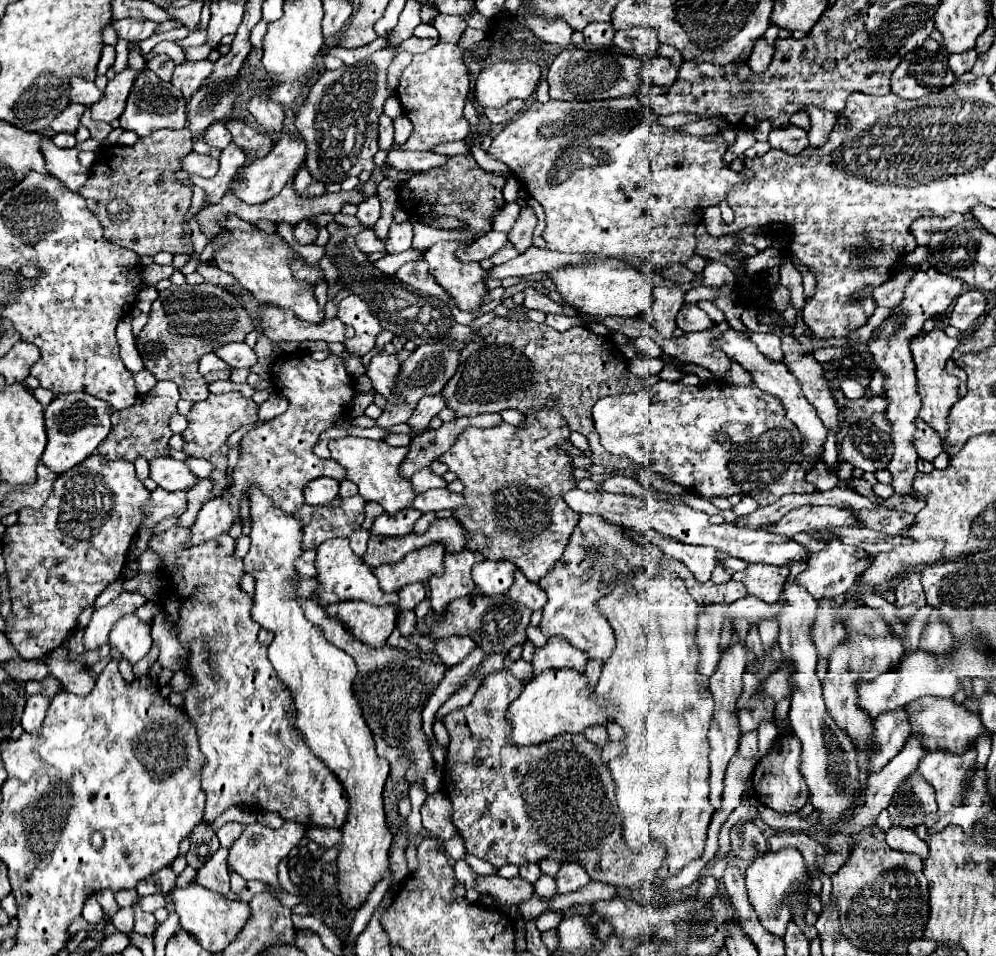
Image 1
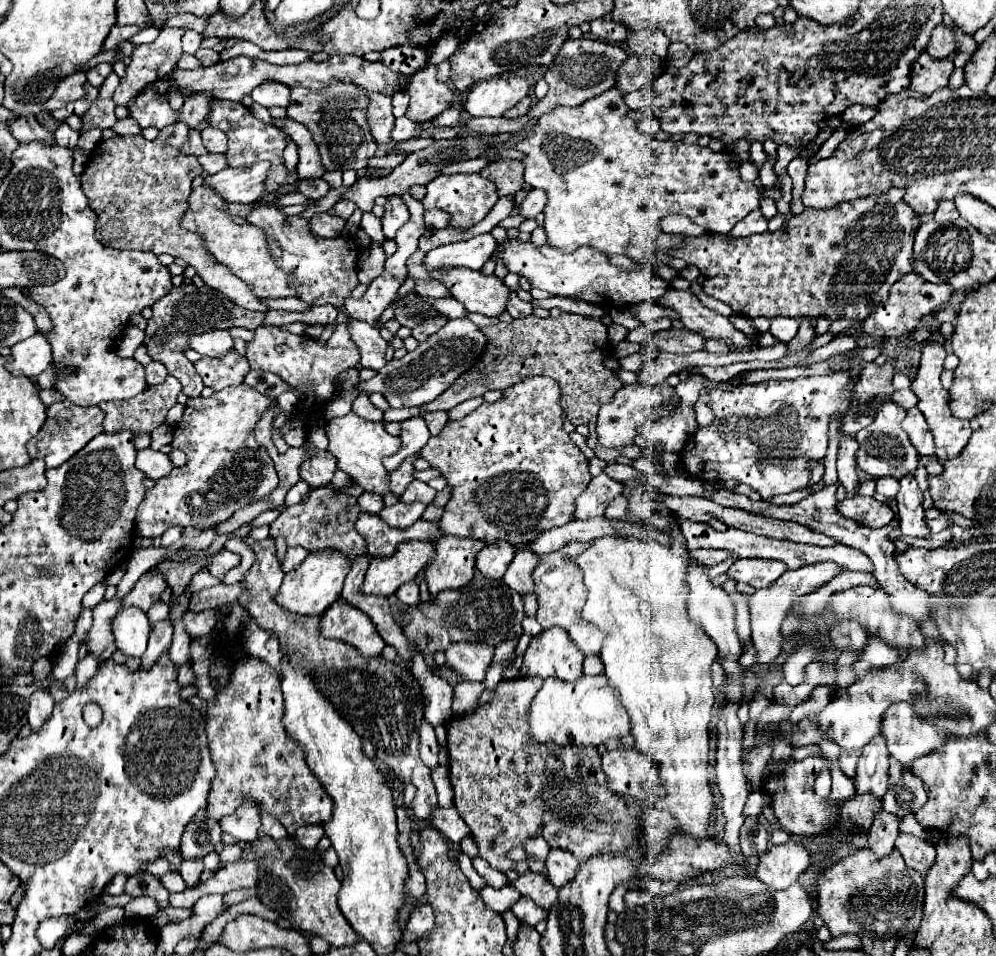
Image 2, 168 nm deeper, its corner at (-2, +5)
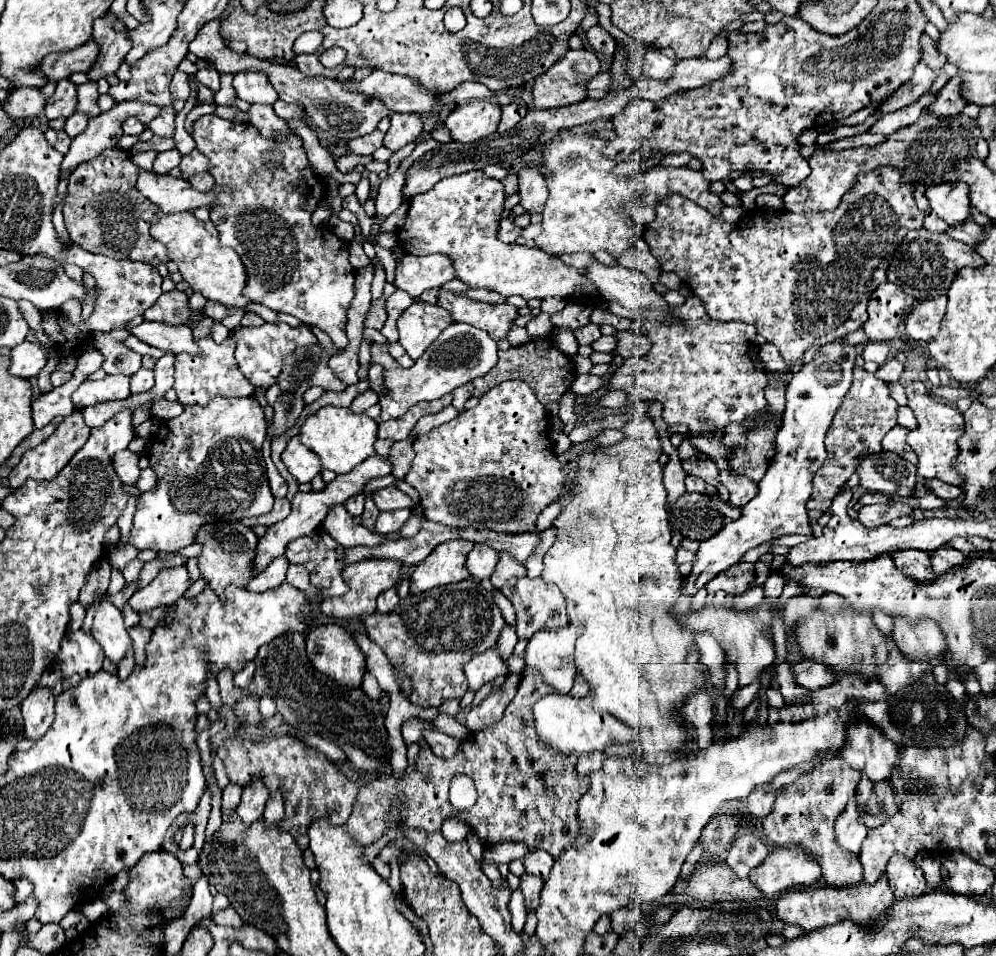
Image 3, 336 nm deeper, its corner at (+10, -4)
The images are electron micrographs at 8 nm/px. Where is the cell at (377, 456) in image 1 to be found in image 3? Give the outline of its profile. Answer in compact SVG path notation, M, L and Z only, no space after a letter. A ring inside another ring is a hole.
M323 406L317 414L305 420L299 436L301 442L321 458L325 470L331 470L335 474L347 474L357 464L375 454L373 444L377 440L377 422L367 418L365 414L353 414L349 408Z

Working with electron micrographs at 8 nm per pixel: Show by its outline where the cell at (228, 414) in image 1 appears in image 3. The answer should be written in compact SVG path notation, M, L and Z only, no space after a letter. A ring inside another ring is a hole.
M215 396L207 406L187 406L181 416L161 422L159 432L151 438L149 460L157 474L155 490L139 496L133 516L129 542L139 548L177 552L195 542L197 532L215 520L241 520L271 512L273 494L267 480L267 468L261 456L261 444L267 434L267 422L259 402L249 398Z

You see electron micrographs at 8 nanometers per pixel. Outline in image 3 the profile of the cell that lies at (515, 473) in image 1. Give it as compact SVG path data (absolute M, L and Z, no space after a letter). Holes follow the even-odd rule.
M521 380L501 382L491 388L473 410L461 412L447 424L431 430L413 442L415 458L409 474L403 478L421 494L425 518L451 528L493 530L505 534L521 534L537 530L537 516L551 502L565 494L569 474L557 458L551 440L547 438L547 412L539 404L533 388Z

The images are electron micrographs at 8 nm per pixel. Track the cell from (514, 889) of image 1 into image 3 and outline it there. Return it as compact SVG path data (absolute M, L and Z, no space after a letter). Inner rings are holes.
M523 874L521 876L521 892L525 896L525 906L529 912L533 912L539 906L539 892L543 888L543 880L531 876L531 874Z

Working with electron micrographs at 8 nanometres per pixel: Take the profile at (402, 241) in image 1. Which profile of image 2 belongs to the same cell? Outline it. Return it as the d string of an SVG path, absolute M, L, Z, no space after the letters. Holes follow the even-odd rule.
M389 195L387 203L385 203L385 215L381 217L381 225L383 225L383 233L387 239L393 239L397 229L407 223L409 219L409 211L405 201L399 195Z

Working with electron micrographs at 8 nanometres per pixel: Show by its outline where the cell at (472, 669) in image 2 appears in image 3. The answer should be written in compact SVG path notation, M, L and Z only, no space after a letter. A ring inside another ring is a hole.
M495 648L485 650L483 654L473 656L473 660L469 660L465 666L465 676L469 680L469 690L477 692L483 684L493 682L497 676L507 676L507 666L501 660L501 656L497 654Z

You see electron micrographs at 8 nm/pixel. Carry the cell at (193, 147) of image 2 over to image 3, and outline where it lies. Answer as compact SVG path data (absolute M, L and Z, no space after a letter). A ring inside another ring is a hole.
M171 148L167 152L159 152L157 158L155 158L153 170L157 174L167 174L171 168L177 168L179 166L179 160L181 160L181 152L177 148Z

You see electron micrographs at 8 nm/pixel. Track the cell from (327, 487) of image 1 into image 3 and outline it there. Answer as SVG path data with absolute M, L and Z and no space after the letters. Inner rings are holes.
M295 436L287 444L287 448L281 454L281 460L287 466L289 474L299 484L309 484L321 472L321 460L319 460L319 456L315 456L315 452L311 452L309 448L305 448L301 444L299 436Z

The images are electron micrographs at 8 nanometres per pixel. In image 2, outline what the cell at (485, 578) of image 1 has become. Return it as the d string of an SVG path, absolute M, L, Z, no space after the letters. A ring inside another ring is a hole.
M507 541L487 543L477 555L477 569L489 579L503 579L509 563L515 557L515 547Z

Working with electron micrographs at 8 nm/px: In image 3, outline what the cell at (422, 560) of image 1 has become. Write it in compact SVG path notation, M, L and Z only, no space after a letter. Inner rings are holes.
M369 558L369 560L355 562L355 564L347 564L343 570L343 578L349 586L349 592L345 592L343 596L337 596L337 598L325 598L321 602L321 612L327 616L333 616L333 618L343 618L343 620L373 614L377 596L381 592L385 592L387 588L399 584L401 568L403 568L403 564L399 560L379 560L379 558Z

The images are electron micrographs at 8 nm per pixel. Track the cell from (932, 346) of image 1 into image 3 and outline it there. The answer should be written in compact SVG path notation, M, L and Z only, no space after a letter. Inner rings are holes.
M923 382L909 384L905 390L907 390L909 406L911 406L911 410L915 412L915 418L917 418L917 428L909 430L907 442L911 444L911 448L919 456L919 464L917 464L919 476L921 478L939 478L947 484L959 486L961 478L957 476L957 472L953 468L953 462L955 462L955 456L959 452L957 438L963 434L963 414L957 408L941 404L933 396L929 396L927 386Z

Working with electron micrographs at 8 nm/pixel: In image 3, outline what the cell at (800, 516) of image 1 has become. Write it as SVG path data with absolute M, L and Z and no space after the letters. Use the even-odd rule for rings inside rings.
M897 502L897 504L873 504L873 506L863 506L857 512L857 520L867 528L877 528L877 526L883 526L883 524L891 522L893 518L911 514L911 510L913 508L909 504L903 504L903 502Z

